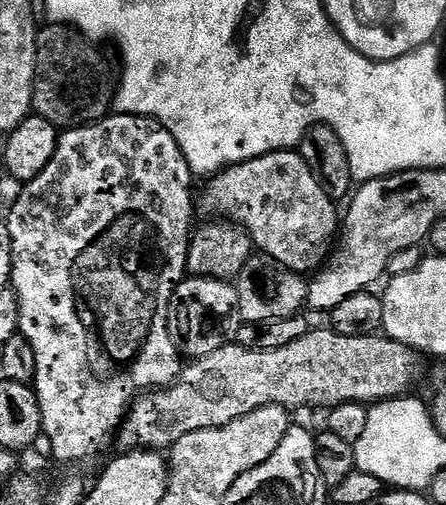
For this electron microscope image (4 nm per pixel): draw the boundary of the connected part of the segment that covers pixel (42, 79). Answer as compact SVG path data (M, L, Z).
M48 23L39 28L37 38L37 62L33 78L33 98L31 107L34 115L47 119L58 130L83 128L86 124L96 124L108 115L113 108L113 72L111 64L103 57L98 43L92 42L82 32L68 24Z

